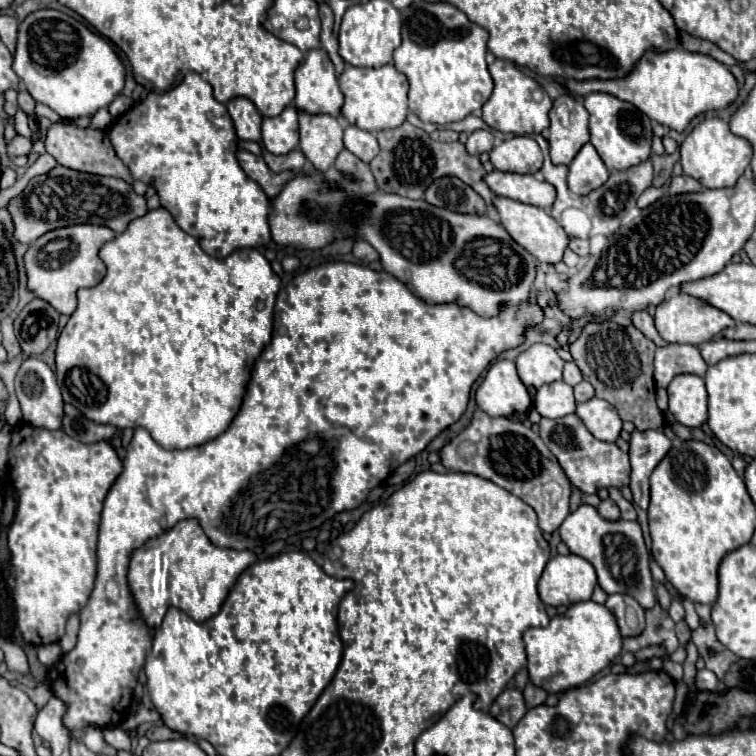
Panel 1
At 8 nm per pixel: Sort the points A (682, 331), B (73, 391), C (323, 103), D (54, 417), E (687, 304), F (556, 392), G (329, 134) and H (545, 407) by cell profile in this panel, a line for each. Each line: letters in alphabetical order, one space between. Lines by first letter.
A E
B
C
D
F H
G

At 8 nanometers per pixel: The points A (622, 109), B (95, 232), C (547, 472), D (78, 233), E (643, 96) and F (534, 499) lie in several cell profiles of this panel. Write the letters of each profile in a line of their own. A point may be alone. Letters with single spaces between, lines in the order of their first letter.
A
B D
C F
E

